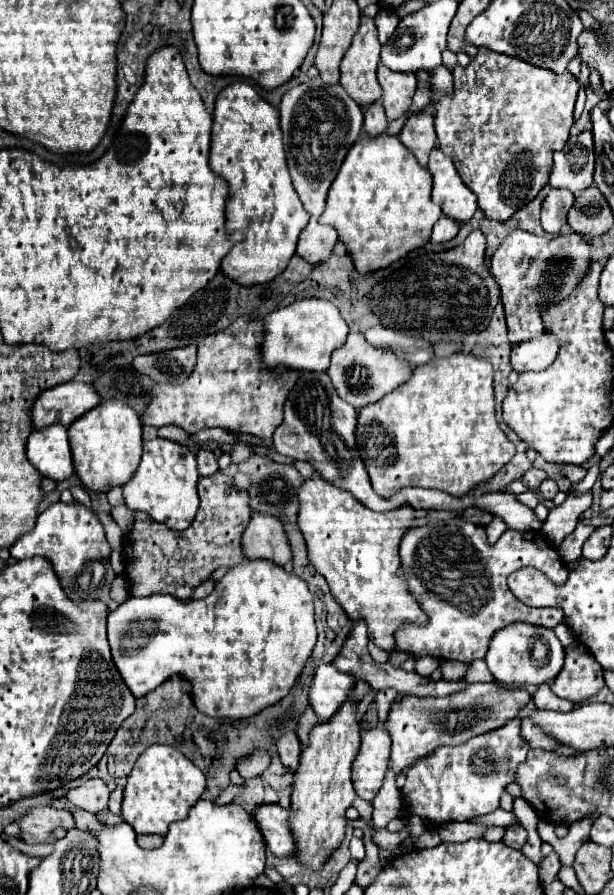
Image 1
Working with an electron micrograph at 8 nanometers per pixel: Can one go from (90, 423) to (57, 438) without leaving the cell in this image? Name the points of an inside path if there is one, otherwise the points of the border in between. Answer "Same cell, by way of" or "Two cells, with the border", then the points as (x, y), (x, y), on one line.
Two cells, with the border (68, 427), (68, 437), (71, 445), (71, 452), (73, 455), (74, 473)

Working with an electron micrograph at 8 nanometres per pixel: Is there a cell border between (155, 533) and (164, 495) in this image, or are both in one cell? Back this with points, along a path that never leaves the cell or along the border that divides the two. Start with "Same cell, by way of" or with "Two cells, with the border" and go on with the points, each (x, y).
Two cells, with the border (135, 512), (143, 511), (151, 516), (155, 522), (163, 523), (173, 530), (187, 529), (193, 523), (199, 509), (198, 481), (200, 477)

